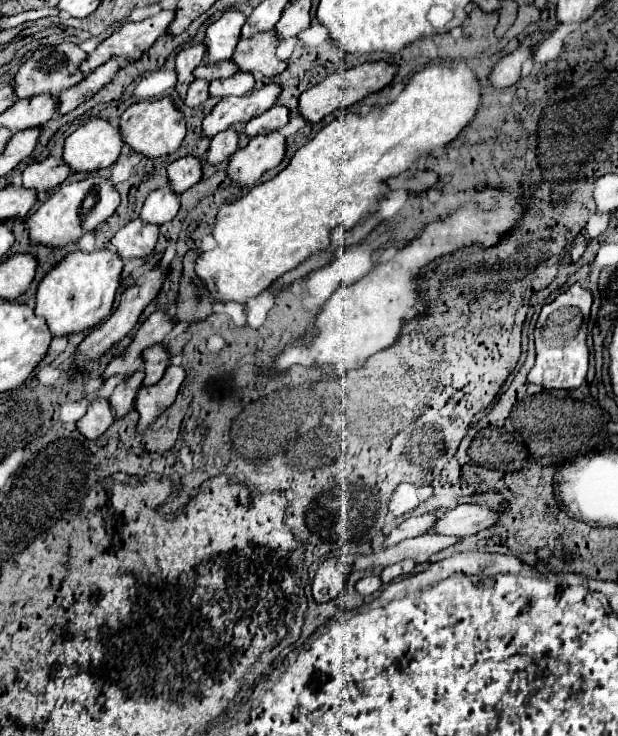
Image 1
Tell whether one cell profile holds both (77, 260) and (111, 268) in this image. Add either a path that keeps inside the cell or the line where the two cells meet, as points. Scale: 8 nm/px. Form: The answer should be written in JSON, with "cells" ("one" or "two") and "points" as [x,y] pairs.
{"cells":"one","points":[[90,269],[111,272]]}

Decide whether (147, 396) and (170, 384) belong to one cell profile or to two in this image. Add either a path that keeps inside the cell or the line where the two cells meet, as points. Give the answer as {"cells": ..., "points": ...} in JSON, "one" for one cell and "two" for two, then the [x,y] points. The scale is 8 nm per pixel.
{"cells":"one","points":[[159,394]]}

